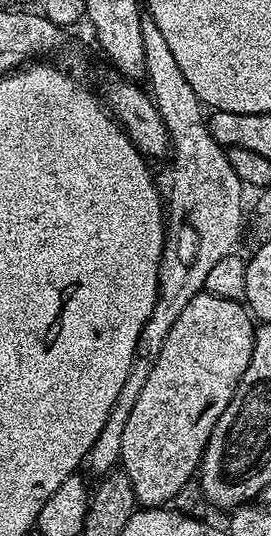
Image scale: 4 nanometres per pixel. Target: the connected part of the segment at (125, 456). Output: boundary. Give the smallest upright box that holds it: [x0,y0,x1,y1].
[120,289,255,508]

